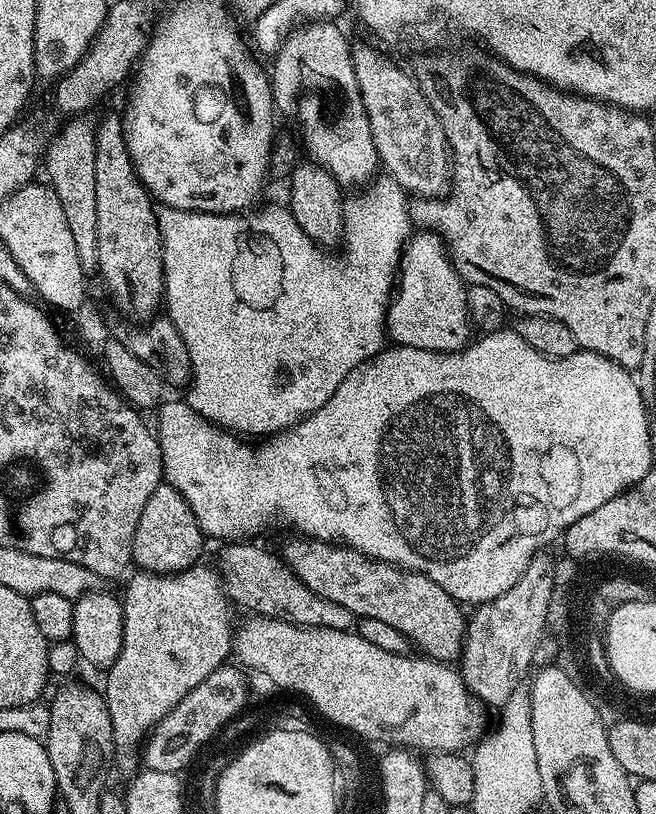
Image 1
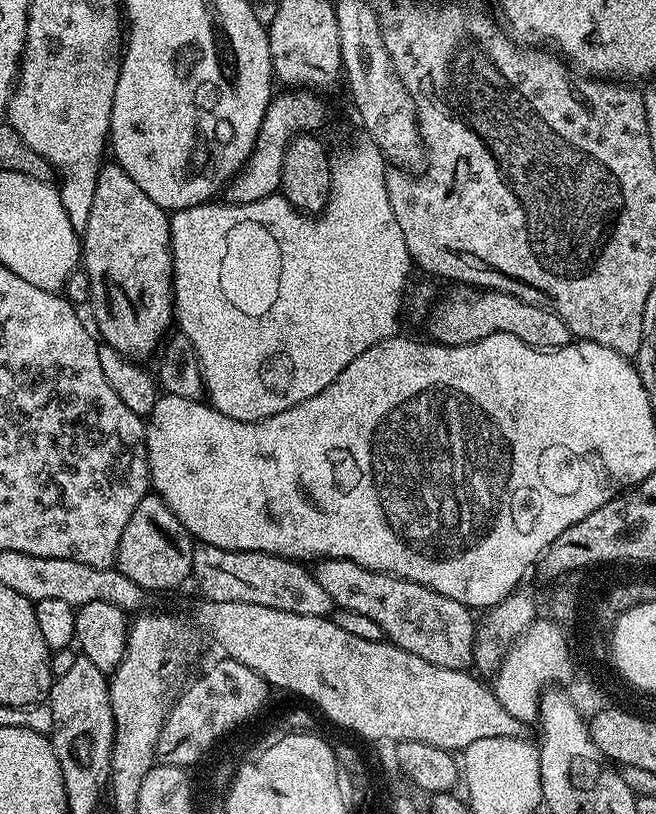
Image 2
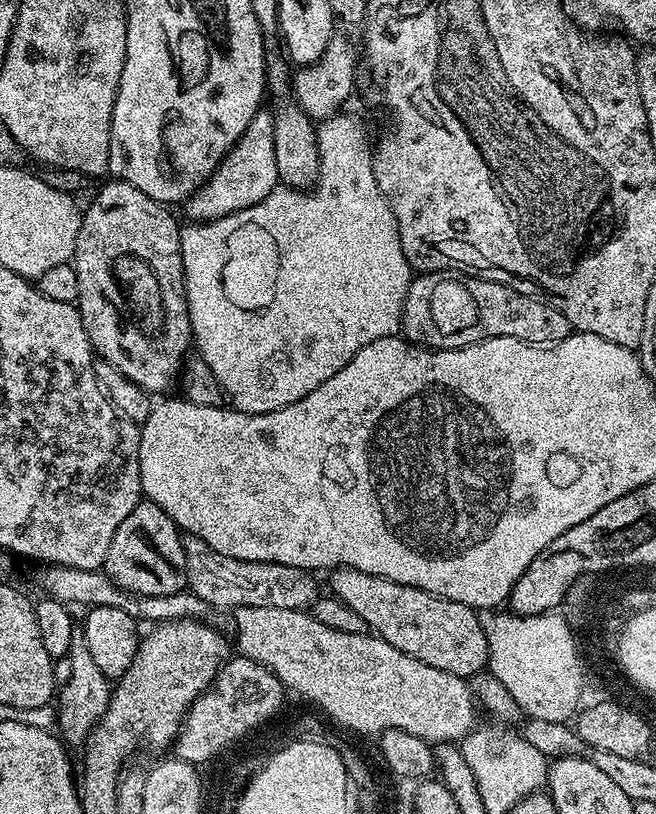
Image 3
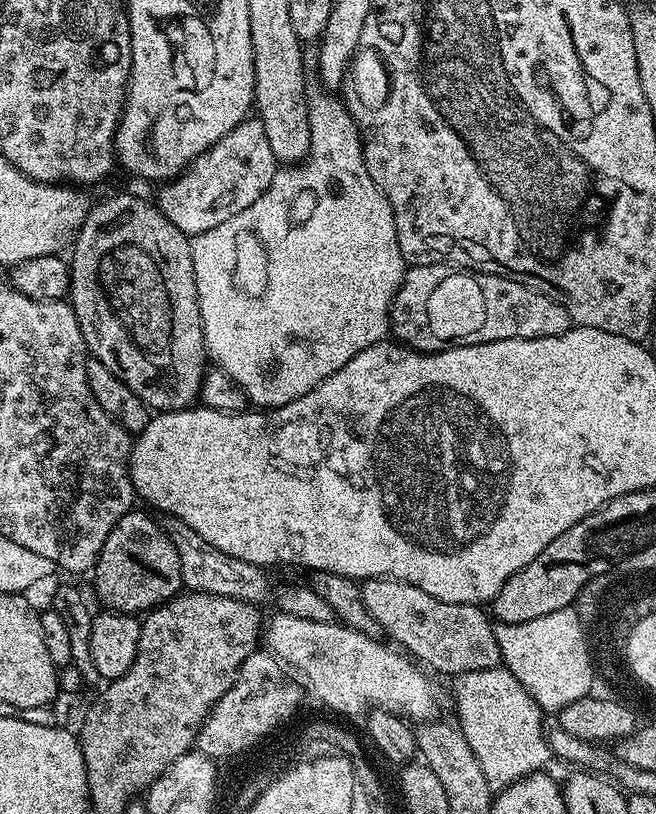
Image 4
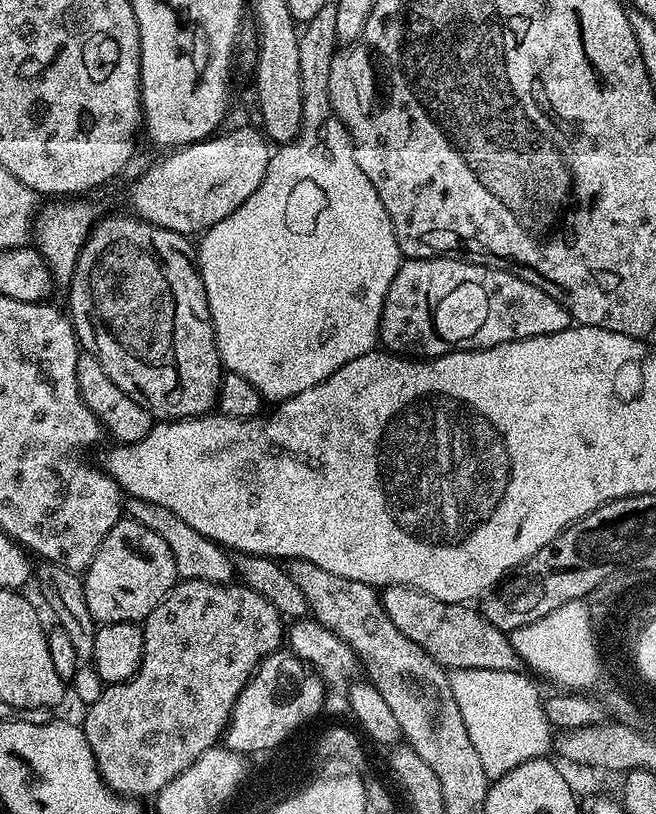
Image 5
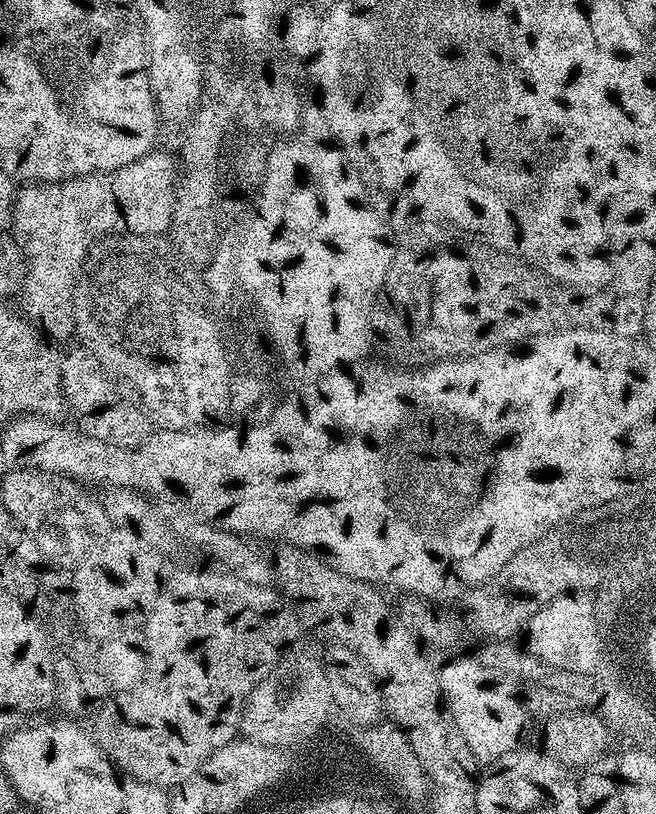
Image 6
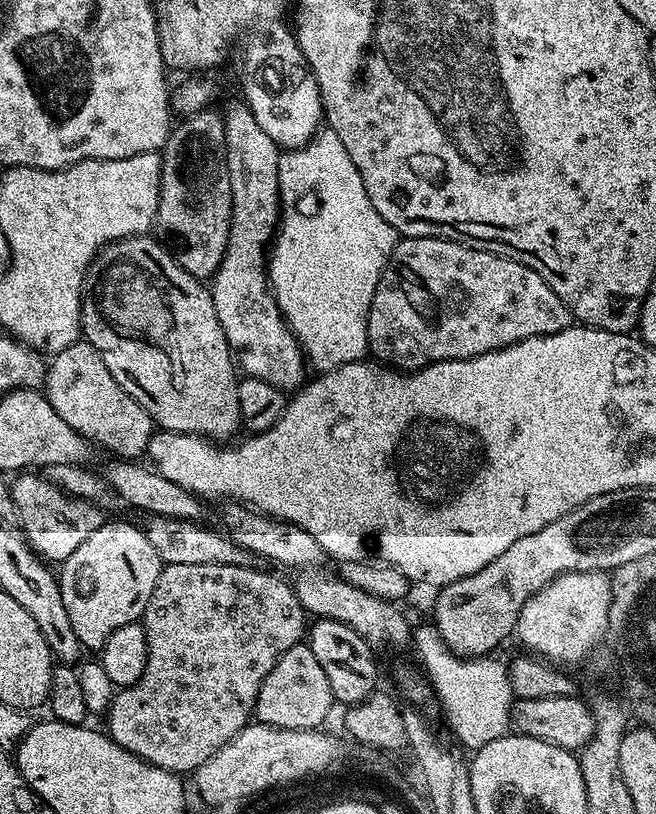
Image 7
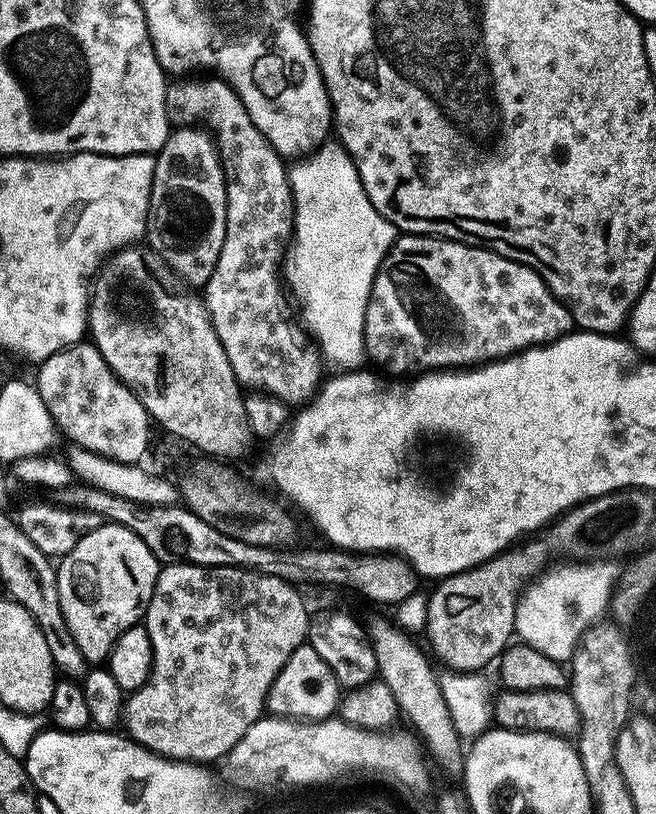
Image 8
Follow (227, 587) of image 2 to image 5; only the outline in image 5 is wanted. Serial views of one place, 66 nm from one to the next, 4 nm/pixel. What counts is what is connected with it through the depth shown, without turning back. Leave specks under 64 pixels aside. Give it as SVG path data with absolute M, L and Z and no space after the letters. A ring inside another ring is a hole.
M129 499L126 504L127 519L137 520L146 530L154 530L166 546L170 546L170 554L174 554L174 566L180 580L205 580L215 584L226 584L234 576L234 560L215 540L206 538L194 530L174 514L174 510L166 510L166 506L158 506L158 502Z

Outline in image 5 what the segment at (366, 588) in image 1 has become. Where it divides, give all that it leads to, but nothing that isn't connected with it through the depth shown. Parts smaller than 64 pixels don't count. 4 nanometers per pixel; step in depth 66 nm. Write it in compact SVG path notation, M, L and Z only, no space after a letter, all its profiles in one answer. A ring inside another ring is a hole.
M390 584L383 589L382 599L390 622L410 638L418 642L430 658L434 658L446 670L456 668L473 668L474 670L514 671L521 667L520 656L514 650L509 633L498 630L484 617L483 611L476 612L471 603L451 604L438 602L417 588L405 584Z

